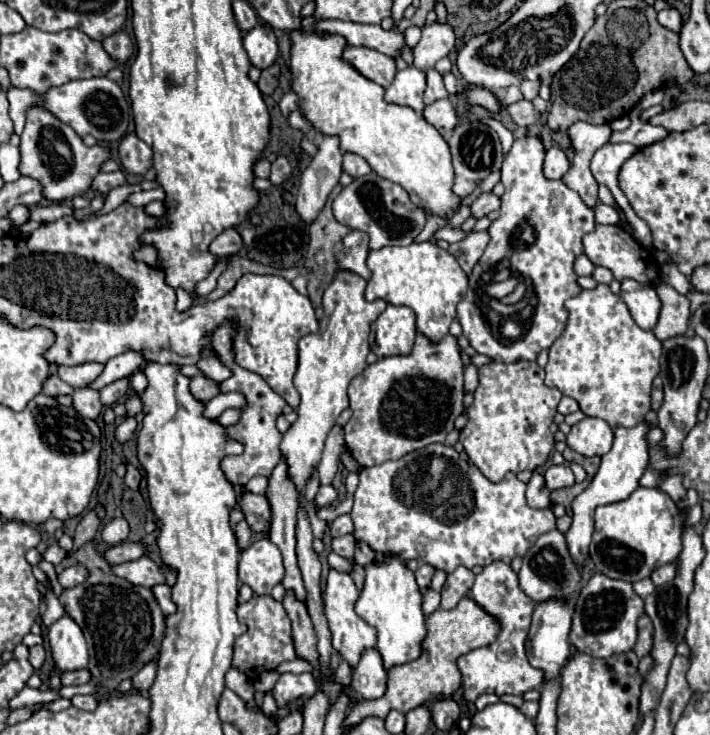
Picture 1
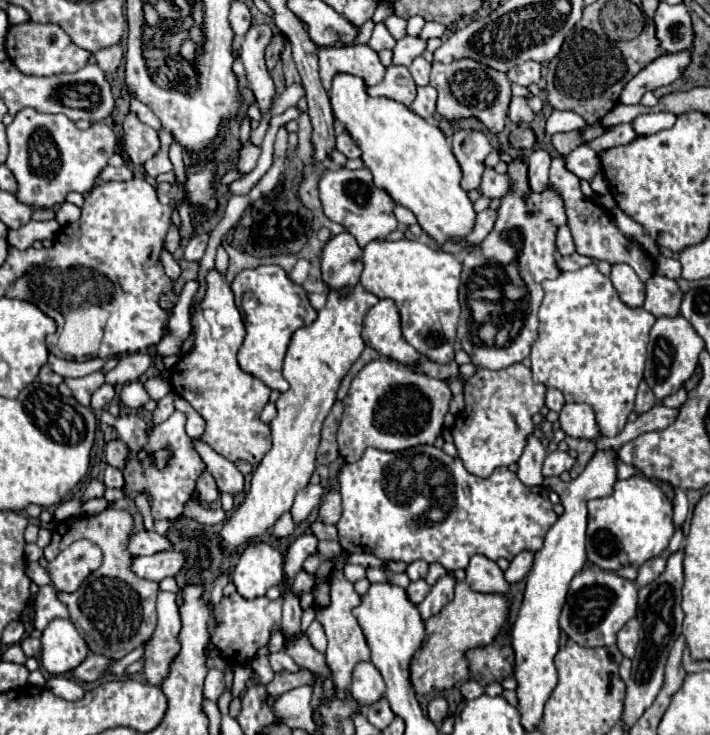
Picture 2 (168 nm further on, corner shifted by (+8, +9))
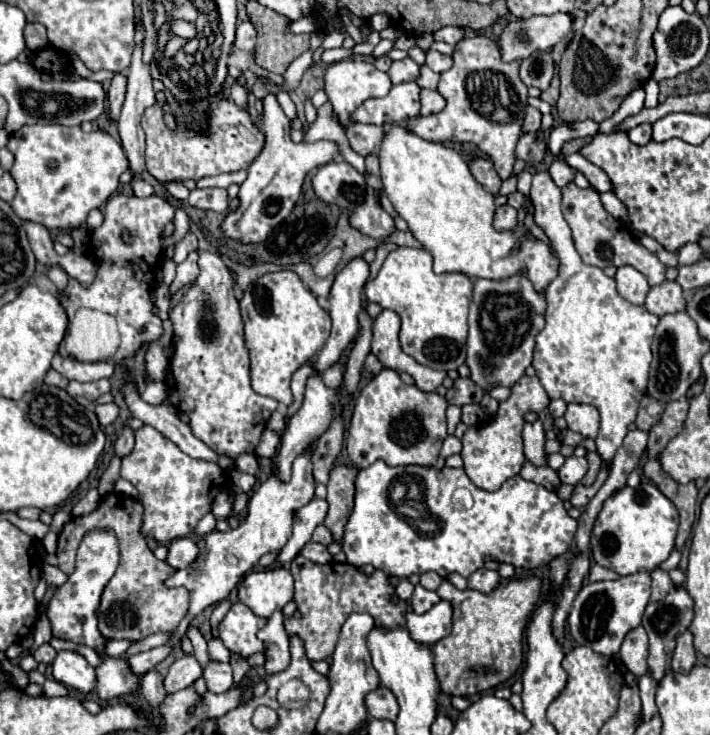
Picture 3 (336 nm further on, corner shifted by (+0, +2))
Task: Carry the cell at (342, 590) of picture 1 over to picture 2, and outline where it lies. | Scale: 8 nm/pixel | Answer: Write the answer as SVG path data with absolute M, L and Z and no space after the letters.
M332 570L330 574L330 604L320 608L316 606L316 620L324 626L326 636L328 636L328 650L326 650L326 662L332 670L332 680L338 688L338 694L344 696L352 678L352 670L358 662L370 660L370 648L366 644L364 632L358 624L358 620L352 616L352 608L360 604L360 596L356 594L354 586L350 580L346 580L342 570Z

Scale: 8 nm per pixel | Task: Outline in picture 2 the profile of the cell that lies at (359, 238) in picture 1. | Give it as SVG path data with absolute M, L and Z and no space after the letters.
M350 232L332 236L322 252L322 278L324 282L348 294L354 284L358 284L362 274L362 248Z

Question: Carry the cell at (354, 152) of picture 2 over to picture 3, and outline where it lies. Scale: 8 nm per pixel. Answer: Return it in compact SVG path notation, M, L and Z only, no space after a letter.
M352 123L346 131L346 137L350 141L350 147L362 157L366 157L366 155L372 155L380 145L380 141L384 139L384 129L378 125Z

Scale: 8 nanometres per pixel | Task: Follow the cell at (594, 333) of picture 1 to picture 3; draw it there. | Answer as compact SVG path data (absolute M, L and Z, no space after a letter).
M546 171L534 173L530 197L534 205L534 223L546 233L546 237L550 239L552 253L558 257L558 277L548 285L544 293L548 305L546 325L536 335L532 367L536 369L536 375L550 399L564 399L566 403L588 403L600 411L602 431L596 437L596 453L604 463L610 463L614 459L616 449L622 445L628 433L628 425L636 419L638 401L646 395L648 367L652 361L650 343L658 319L644 305L632 305L630 301L620 297L616 291L616 281L612 277L606 277L602 269L584 265L580 261L580 255L576 253L576 247L572 243L570 227L562 217L560 189L554 185Z

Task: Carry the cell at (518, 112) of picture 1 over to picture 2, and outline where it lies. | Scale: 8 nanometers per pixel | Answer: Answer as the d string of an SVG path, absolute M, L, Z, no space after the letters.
M512 96L510 108L508 108L508 118L514 124L530 124L534 120L534 112L530 110L530 106L526 104L526 98L516 98Z

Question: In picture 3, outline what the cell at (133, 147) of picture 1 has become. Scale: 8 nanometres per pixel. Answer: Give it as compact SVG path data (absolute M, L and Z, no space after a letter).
M228 99L214 101L206 111L208 131L194 131L180 117L176 117L176 129L168 129L162 107L164 103L156 101L142 117L146 131L146 169L158 181L198 181L202 177L248 169L264 147L264 133L256 127L248 109L240 109Z

